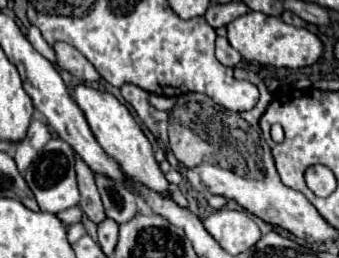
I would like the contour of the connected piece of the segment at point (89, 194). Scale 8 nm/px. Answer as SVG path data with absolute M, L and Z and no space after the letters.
M77 158L75 164L77 170L77 182L79 182L79 192L81 192L81 202L79 208L83 210L83 214L87 214L87 218L95 224L101 224L105 220L105 212L103 212L103 204L93 180L93 170L87 168L87 164L83 164L83 160Z

